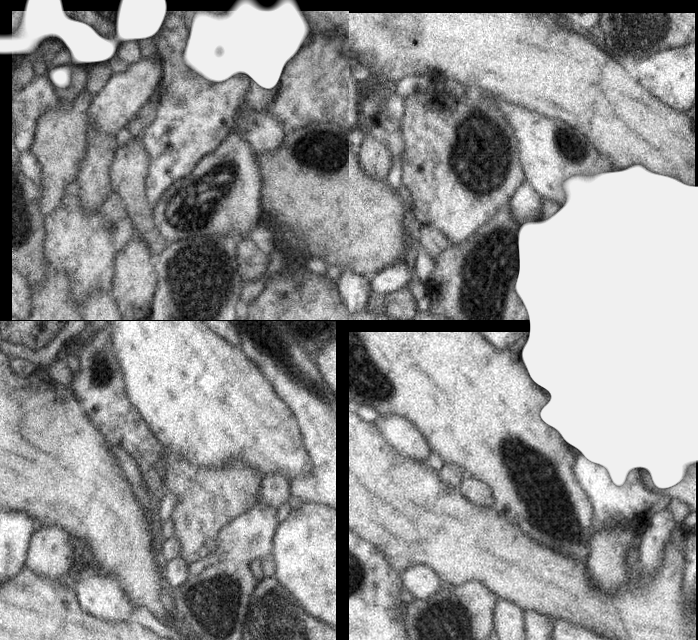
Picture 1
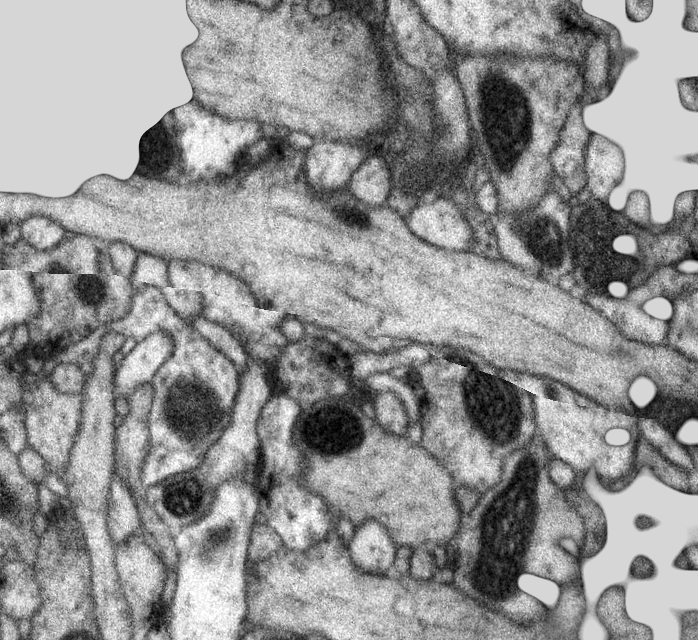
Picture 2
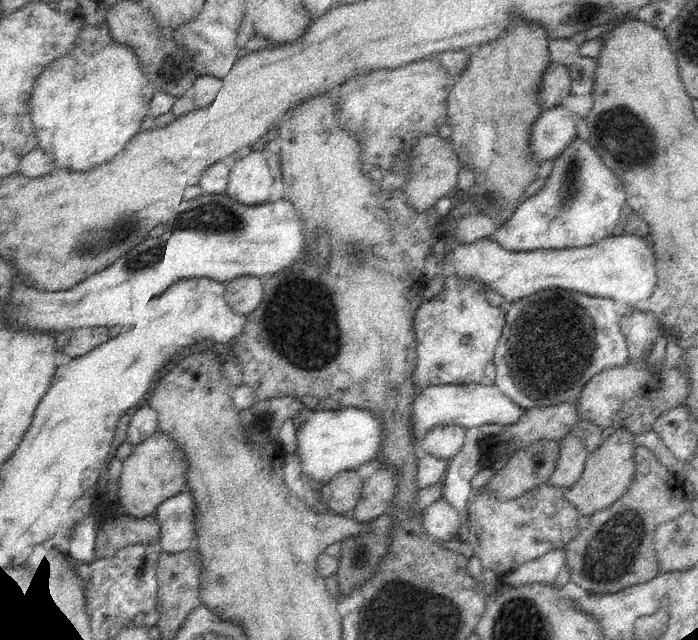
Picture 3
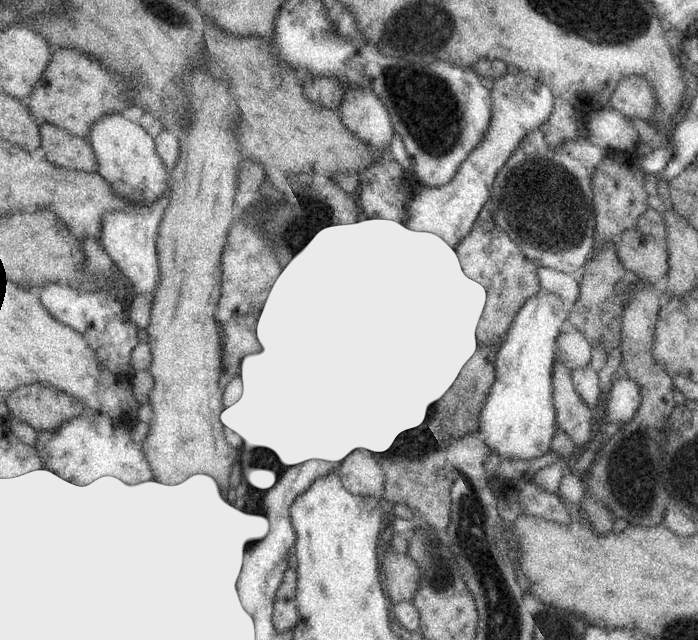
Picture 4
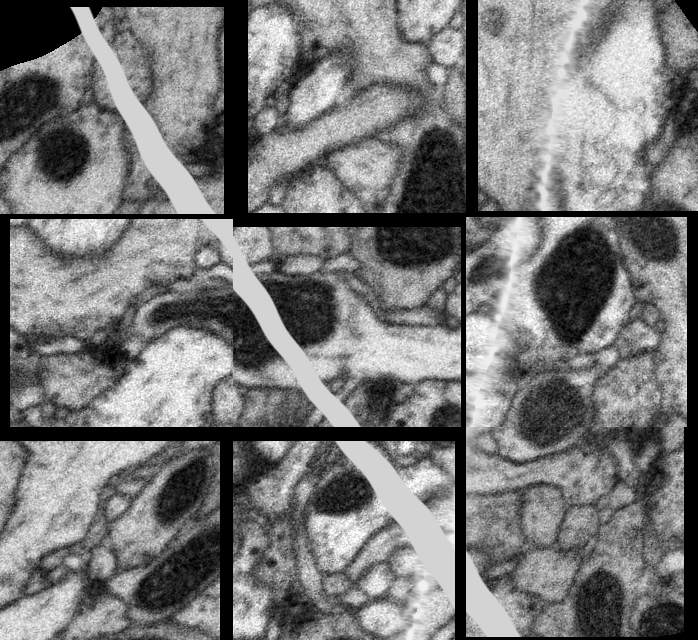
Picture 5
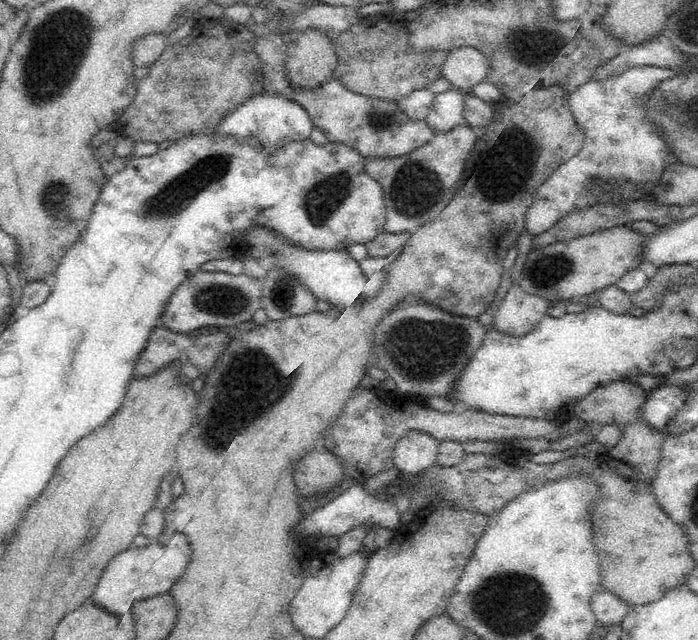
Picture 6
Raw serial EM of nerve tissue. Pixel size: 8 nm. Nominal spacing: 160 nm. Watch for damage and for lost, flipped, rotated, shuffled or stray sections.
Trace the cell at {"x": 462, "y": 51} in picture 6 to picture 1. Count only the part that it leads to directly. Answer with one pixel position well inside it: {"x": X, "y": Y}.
{"x": 421, "y": 582}

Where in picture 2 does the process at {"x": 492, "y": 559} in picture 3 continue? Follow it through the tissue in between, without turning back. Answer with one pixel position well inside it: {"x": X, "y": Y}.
{"x": 77, "y": 294}

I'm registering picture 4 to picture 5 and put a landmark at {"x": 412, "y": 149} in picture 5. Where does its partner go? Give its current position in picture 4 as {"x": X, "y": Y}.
{"x": 243, "y": 234}

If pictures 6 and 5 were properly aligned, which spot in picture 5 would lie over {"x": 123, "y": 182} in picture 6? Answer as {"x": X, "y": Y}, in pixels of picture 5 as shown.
{"x": 627, "y": 309}

